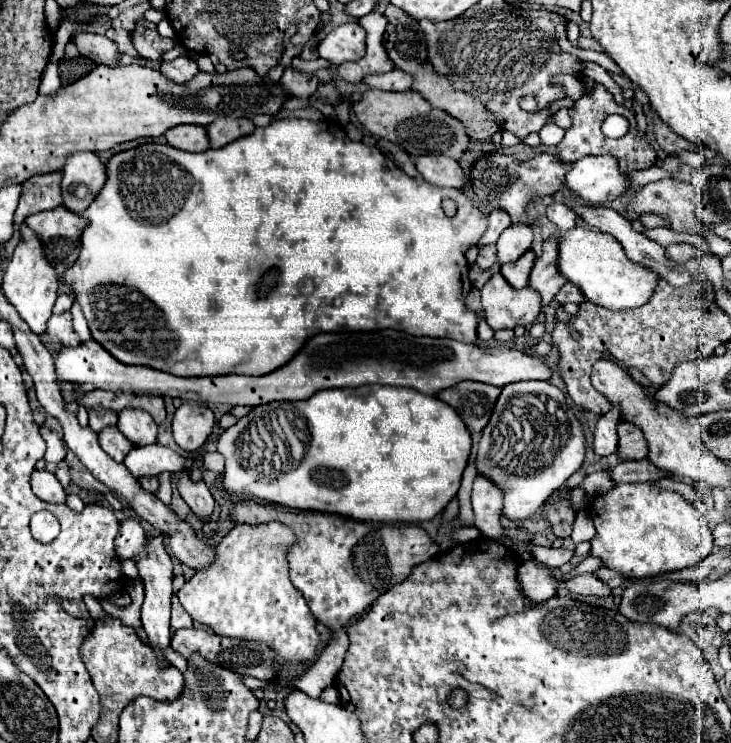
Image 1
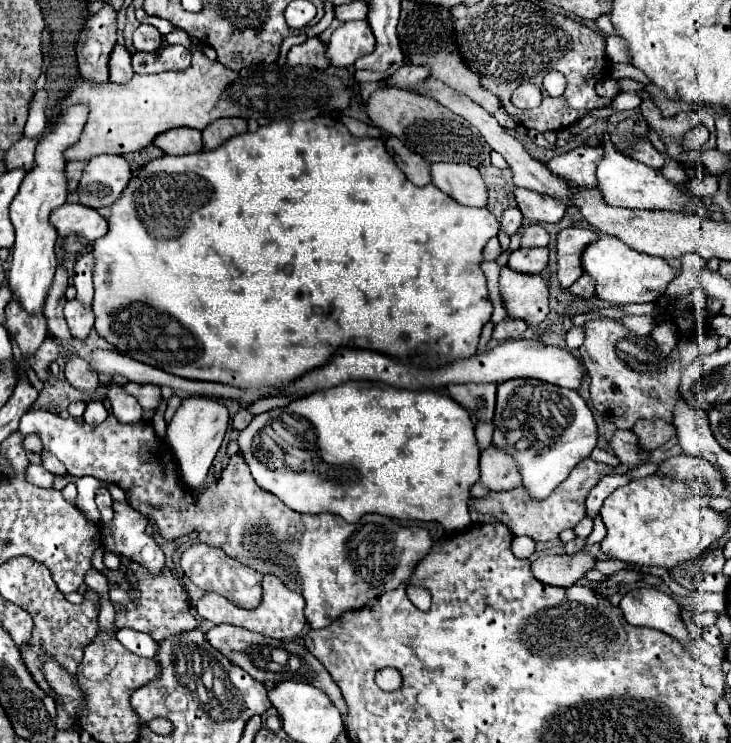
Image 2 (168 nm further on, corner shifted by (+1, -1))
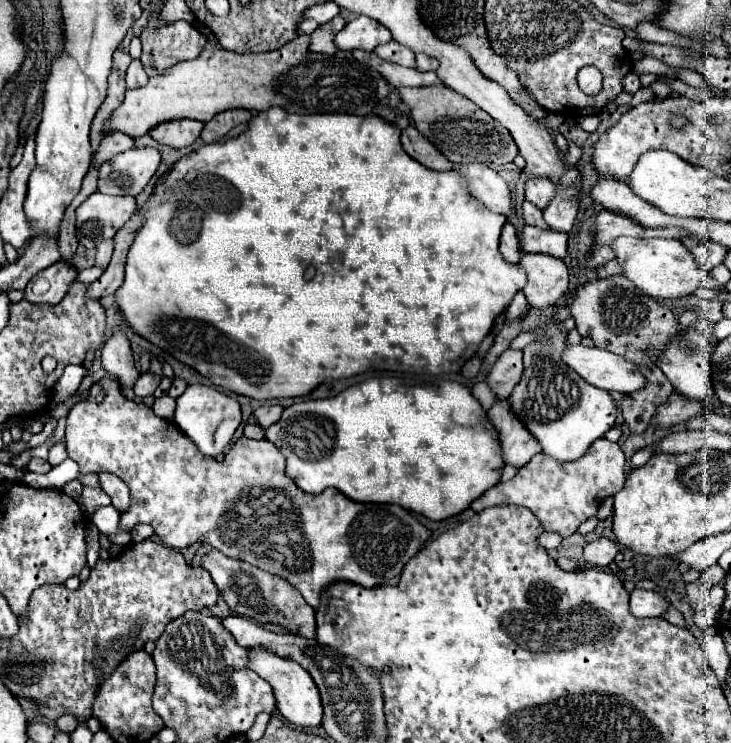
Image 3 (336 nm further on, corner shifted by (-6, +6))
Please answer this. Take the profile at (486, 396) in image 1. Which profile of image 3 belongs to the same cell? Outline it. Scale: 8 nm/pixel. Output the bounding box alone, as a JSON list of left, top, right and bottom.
[487,349,523,399]

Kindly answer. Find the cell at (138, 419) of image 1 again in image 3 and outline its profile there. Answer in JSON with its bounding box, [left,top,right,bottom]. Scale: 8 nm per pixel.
[101,331,141,389]

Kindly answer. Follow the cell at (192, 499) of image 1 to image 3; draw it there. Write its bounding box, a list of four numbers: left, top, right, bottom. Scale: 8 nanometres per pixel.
[173,385,241,457]

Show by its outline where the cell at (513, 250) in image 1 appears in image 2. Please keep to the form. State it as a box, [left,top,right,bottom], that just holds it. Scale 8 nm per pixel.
[520,226,550,248]

